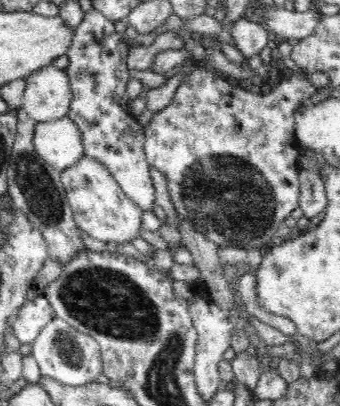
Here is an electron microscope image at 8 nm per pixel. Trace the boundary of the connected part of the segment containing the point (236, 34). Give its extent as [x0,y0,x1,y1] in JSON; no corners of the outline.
[231,18,270,58]

